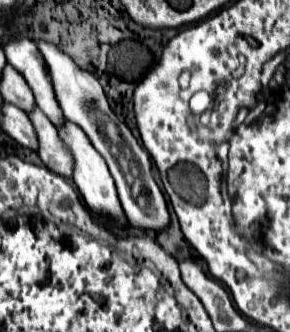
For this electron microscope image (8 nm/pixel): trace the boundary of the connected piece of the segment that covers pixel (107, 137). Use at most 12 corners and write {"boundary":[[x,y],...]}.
{"boundary":[[37,41],[65,119],[105,159],[131,227],[171,217],[149,153],[95,75]]}

